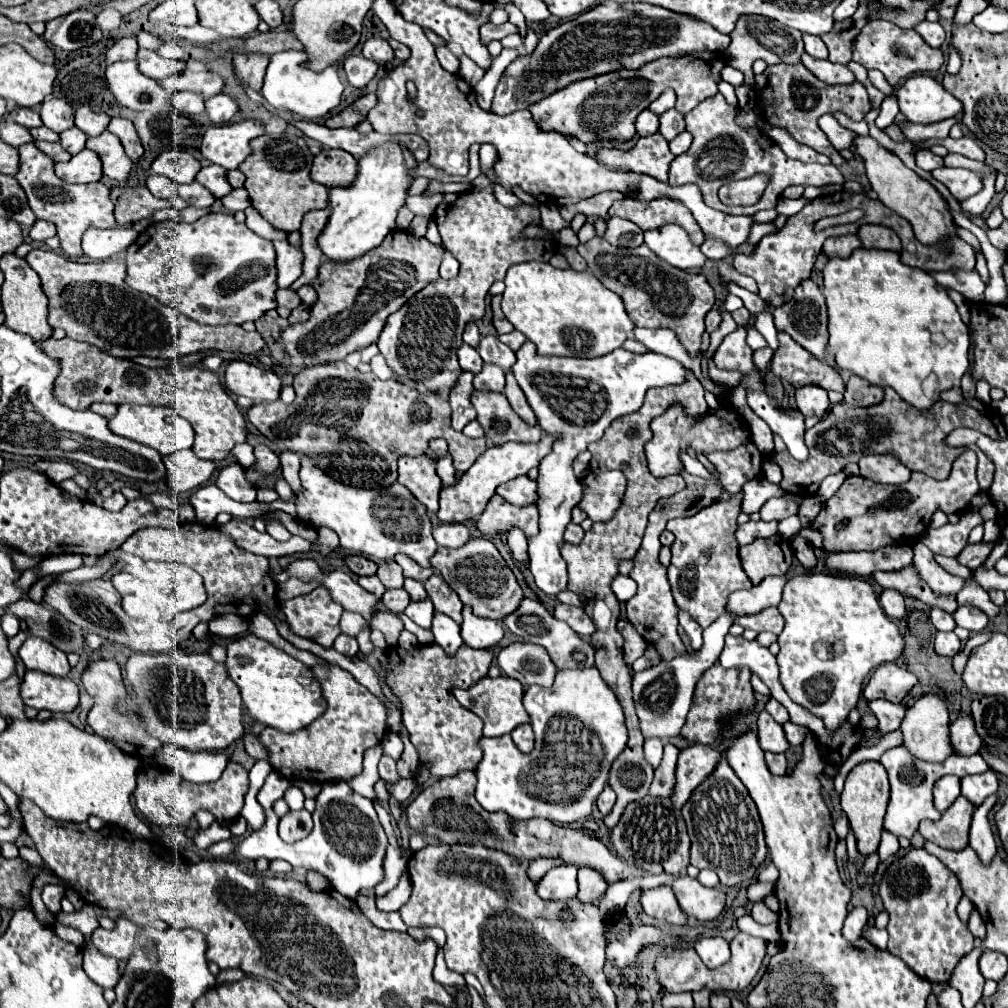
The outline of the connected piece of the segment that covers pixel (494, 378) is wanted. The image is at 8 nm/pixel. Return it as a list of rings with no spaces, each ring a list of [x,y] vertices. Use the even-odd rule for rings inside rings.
[[[484,365],[478,375],[474,375],[474,387],[486,391],[504,391],[504,371],[498,365]]]

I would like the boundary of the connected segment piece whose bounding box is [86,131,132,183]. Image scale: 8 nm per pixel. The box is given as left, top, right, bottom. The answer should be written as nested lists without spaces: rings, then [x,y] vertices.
[[[104,131],[98,137],[90,137],[86,147],[100,155],[106,177],[110,177],[118,183],[128,181],[130,171],[132,171],[132,159],[124,153],[124,147],[116,135],[112,135],[110,131]]]

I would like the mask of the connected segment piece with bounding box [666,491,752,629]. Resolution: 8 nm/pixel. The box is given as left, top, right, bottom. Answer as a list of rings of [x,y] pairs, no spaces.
[[[742,491],[728,501],[718,501],[716,505],[700,511],[696,517],[672,519],[668,521],[668,531],[676,535],[672,543],[672,563],[668,567],[668,581],[672,585],[672,595],[676,605],[692,615],[694,621],[706,629],[714,623],[726,609],[728,595],[734,589],[750,589],[752,583],[744,575],[738,559],[738,541],[734,537],[738,529],[738,515],[742,505]]]

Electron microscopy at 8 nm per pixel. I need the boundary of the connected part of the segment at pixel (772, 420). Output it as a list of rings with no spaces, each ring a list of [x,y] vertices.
[[[746,389],[746,401],[748,407],[784,439],[792,457],[796,457],[798,461],[804,461],[804,457],[808,457],[808,449],[804,443],[804,415],[798,409],[780,407],[776,399],[766,391]]]

